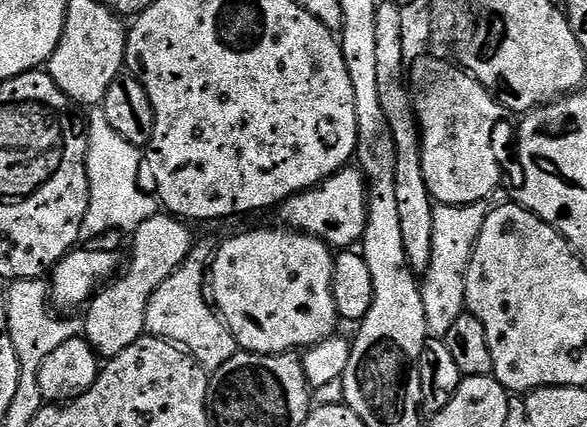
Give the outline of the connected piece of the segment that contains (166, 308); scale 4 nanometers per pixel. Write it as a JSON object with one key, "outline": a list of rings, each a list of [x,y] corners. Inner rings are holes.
{"outline":[[[196,244],[191,254],[185,259],[185,263],[181,263],[177,271],[173,271],[173,275],[169,275],[169,279],[165,279],[161,287],[157,287],[157,291],[153,291],[153,295],[147,298],[147,318],[145,319],[145,330],[150,336],[172,341],[180,349],[187,350],[194,357],[195,362],[208,371],[214,371],[225,363],[229,363],[229,359],[233,359],[233,355],[237,352],[235,336],[227,330],[226,323],[213,308],[205,292],[205,274],[208,272],[212,257],[212,246]]]}

